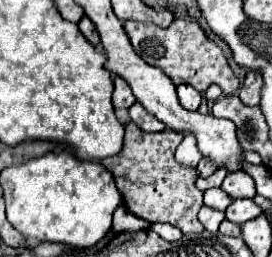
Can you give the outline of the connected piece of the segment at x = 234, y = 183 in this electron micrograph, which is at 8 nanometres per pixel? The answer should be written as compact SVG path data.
M230 171L222 183L222 189L232 197L248 197L252 199L256 195L256 187L254 187L254 179L242 171Z

